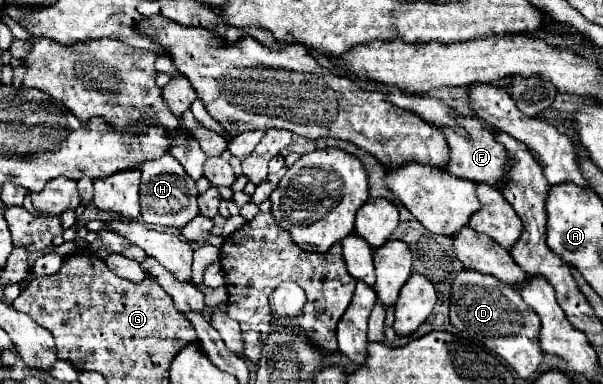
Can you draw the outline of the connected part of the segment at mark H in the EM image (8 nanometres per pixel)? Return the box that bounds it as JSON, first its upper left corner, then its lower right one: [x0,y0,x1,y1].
[141,153,199,229]

